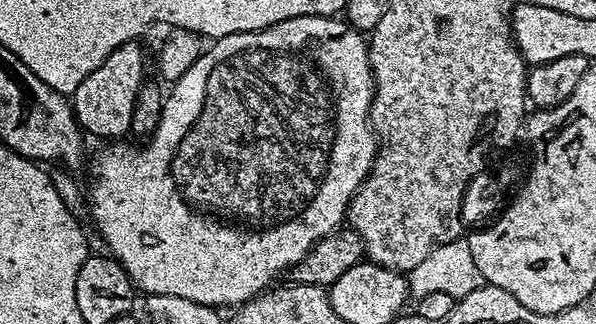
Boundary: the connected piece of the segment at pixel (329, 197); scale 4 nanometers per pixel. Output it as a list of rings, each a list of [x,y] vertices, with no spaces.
[[[340,16],[332,17],[296,17],[295,19],[287,19],[278,25],[272,25],[266,29],[260,29],[254,33],[236,33],[235,35],[227,35],[226,37],[218,37],[212,42],[213,45],[202,52],[201,57],[193,66],[182,75],[179,80],[172,82],[171,88],[168,90],[165,106],[161,112],[159,119],[159,127],[155,127],[153,136],[144,142],[142,149],[136,149],[133,145],[121,145],[125,143],[109,143],[105,150],[98,155],[93,161],[93,173],[97,178],[87,187],[87,200],[89,204],[89,216],[92,224],[97,224],[96,231],[104,242],[104,248],[122,265],[127,271],[129,278],[133,280],[134,286],[138,290],[141,289],[145,295],[153,294],[155,296],[178,296],[180,299],[194,301],[197,304],[209,305],[214,307],[222,307],[221,305],[233,305],[232,307],[240,307],[245,302],[257,297],[260,293],[266,292],[274,284],[273,281],[281,272],[292,270],[293,266],[305,260],[306,255],[310,253],[314,245],[318,245],[323,237],[330,237],[332,233],[338,232],[342,228],[343,222],[346,220],[349,212],[349,205],[353,202],[353,196],[357,194],[357,188],[365,182],[368,177],[373,161],[377,157],[377,139],[373,132],[373,126],[369,123],[369,108],[373,102],[373,94],[375,86],[373,84],[373,69],[369,66],[369,46],[366,38],[362,36],[358,30],[352,25],[346,23]]]

